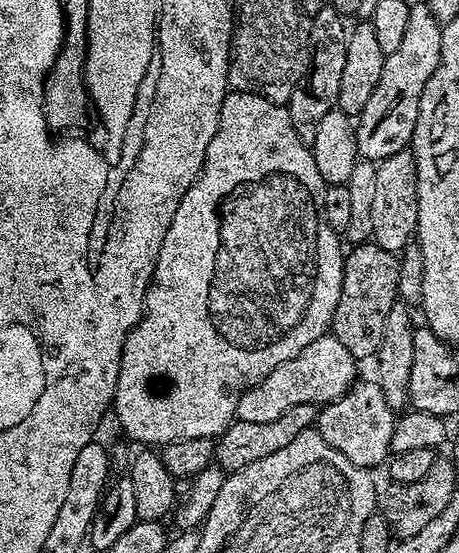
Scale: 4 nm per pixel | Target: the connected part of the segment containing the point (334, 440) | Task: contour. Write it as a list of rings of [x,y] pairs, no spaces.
[[[359,378],[348,392],[341,394],[341,398],[332,404],[322,405],[317,416],[317,427],[321,438],[325,438],[325,442],[337,450],[337,454],[345,454],[353,466],[375,470],[379,463],[380,467],[388,459],[396,419],[396,409],[385,402],[385,394],[379,383],[374,379]]]

